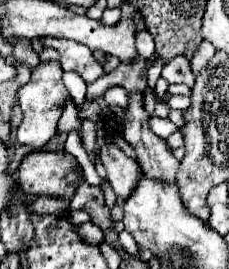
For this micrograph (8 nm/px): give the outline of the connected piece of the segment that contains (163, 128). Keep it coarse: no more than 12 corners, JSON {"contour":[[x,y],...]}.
{"contour":[[150,119],[148,125],[160,139],[179,128],[168,119]]}

